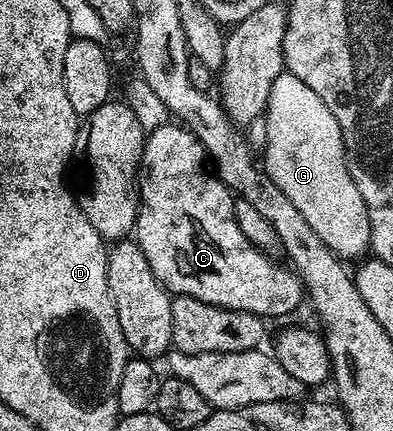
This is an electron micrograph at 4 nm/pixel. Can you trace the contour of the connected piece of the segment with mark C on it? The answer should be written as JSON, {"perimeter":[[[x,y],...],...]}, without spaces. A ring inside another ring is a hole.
{"perimeter":[[[167,122],[149,131],[145,137],[144,155],[140,158],[140,211],[136,217],[134,241],[146,255],[150,272],[154,272],[165,290],[176,296],[190,296],[194,300],[202,300],[227,310],[245,310],[268,320],[294,313],[300,301],[303,303],[306,298],[300,275],[291,268],[283,270],[276,266],[280,264],[254,248],[250,240],[242,236],[242,228],[238,228],[238,220],[234,216],[236,202],[232,191],[206,165],[206,151],[201,142],[187,127],[173,124]]]}

